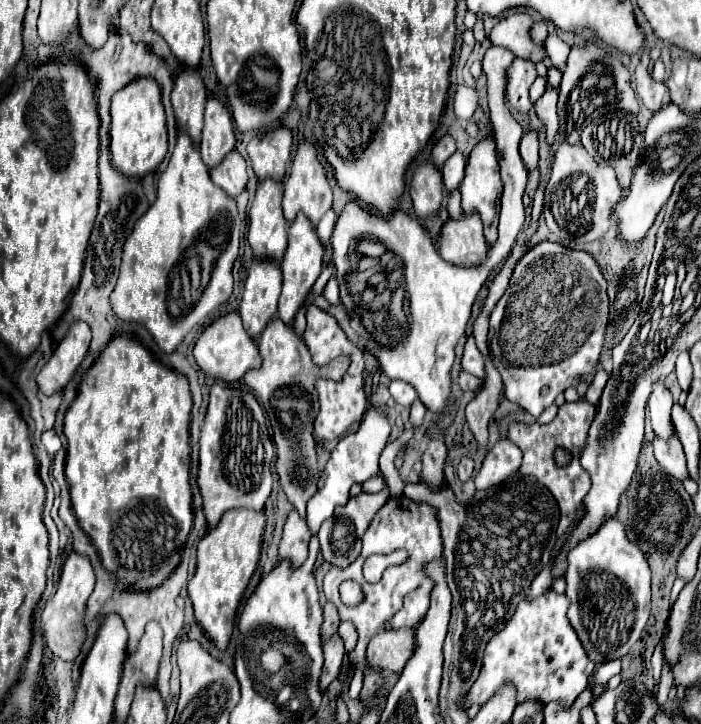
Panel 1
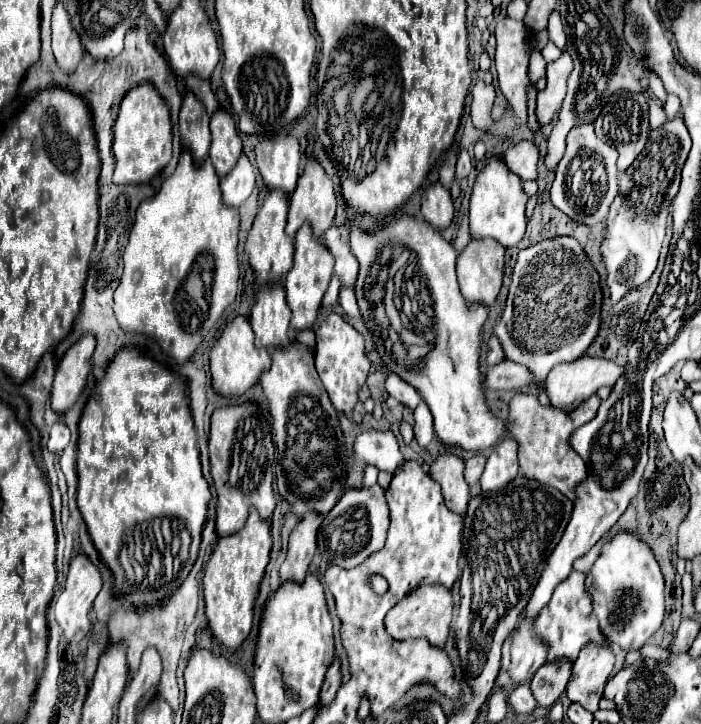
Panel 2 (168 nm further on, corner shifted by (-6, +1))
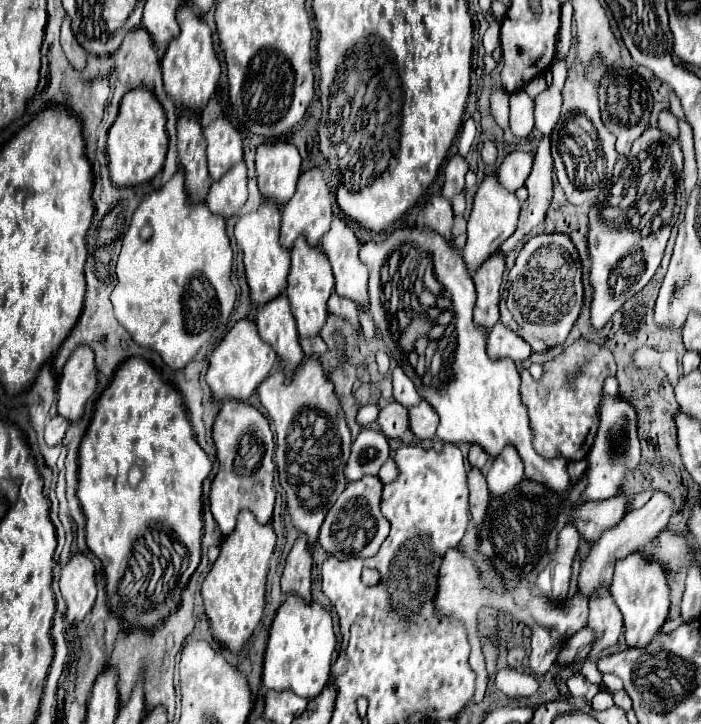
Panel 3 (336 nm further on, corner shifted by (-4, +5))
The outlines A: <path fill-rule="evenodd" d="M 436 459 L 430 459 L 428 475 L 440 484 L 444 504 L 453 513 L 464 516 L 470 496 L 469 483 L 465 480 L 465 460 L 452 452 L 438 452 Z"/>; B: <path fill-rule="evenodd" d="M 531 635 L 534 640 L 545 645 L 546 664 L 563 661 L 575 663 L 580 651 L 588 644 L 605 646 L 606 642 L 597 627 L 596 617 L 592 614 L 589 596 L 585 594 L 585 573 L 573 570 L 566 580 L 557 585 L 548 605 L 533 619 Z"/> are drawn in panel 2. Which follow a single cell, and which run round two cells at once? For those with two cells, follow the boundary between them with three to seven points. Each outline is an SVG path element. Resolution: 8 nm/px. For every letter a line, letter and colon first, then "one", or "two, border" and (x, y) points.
A: one
B: one

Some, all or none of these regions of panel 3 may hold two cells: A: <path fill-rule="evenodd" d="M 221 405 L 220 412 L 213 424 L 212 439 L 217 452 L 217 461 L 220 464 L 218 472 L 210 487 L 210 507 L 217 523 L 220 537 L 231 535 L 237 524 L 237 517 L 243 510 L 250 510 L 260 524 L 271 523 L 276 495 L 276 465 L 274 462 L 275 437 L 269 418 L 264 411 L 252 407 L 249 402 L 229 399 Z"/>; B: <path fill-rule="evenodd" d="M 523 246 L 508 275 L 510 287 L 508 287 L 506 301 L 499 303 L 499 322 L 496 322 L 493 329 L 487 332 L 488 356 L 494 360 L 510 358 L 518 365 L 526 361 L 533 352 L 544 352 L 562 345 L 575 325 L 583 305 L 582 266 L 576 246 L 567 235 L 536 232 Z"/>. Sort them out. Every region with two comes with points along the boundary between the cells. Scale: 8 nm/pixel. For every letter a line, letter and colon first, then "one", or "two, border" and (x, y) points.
A: one
B: two, border (499, 322), (521, 336), (532, 347), (533, 351)

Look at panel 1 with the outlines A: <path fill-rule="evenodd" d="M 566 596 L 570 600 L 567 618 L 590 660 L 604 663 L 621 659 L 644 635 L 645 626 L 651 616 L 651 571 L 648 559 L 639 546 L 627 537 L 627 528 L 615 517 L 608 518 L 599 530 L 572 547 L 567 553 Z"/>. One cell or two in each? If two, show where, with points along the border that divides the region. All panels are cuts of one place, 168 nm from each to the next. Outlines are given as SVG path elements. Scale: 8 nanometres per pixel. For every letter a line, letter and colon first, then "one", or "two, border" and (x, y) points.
A: one

